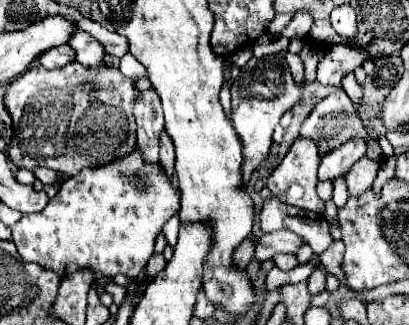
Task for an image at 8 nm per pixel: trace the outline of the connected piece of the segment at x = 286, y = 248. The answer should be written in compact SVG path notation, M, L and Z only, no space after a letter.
M279 230L265 234L263 238L257 238L255 244L255 258L257 260L273 260L277 254L297 254L297 250L303 246L303 238L289 232L289 230Z

